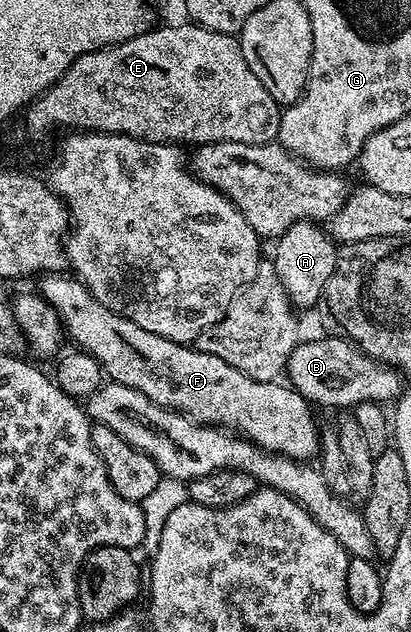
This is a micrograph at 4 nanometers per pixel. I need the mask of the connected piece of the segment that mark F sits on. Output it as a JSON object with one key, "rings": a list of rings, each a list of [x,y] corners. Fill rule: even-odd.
{"rings":[[[61,272],[46,273],[40,279],[39,293],[57,310],[64,333],[68,337],[70,334],[80,349],[95,356],[112,381],[141,390],[157,406],[178,410],[196,422],[232,430],[272,454],[298,460],[318,457],[321,430],[313,415],[314,407],[292,385],[281,380],[251,380],[219,356],[155,336],[155,332],[147,332],[147,328],[139,328],[139,324],[104,307],[82,281],[65,276]]]}

